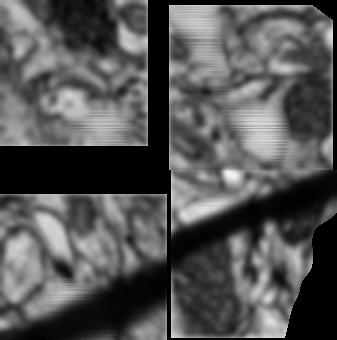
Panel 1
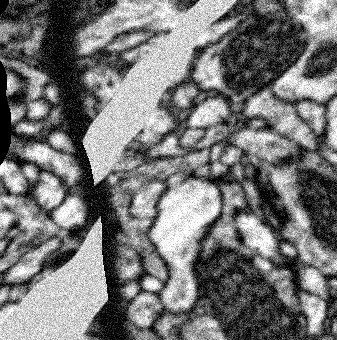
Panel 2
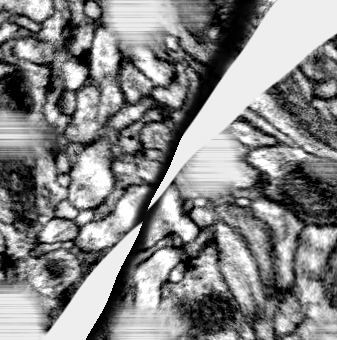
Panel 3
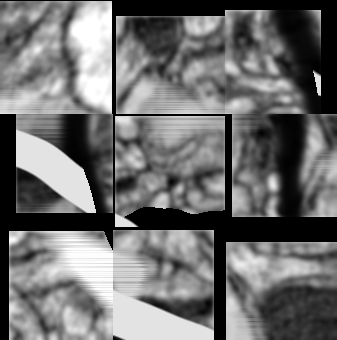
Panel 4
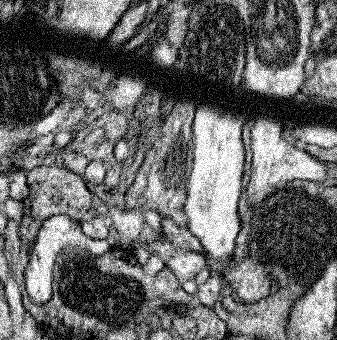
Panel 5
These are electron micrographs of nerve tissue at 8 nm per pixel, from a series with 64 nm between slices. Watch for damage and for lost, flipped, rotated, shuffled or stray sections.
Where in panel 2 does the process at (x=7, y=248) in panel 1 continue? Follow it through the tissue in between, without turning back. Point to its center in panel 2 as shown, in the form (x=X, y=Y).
(x=25, y=270)

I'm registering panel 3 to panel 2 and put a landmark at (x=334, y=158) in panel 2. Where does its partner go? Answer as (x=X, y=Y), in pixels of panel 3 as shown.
(x=264, y=335)

